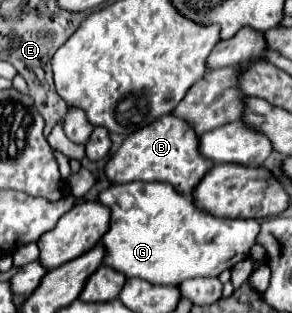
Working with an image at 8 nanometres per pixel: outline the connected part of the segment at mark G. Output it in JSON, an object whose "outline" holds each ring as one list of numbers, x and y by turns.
{"outline":[[137,180,121,186,109,186,99,194,99,202,113,212,109,230,101,240,105,246,103,266,113,268,127,278,141,278,161,286,179,286,183,280,217,276,223,270,233,268,237,262,249,258,249,252,255,244,255,236,259,230,257,220,227,220,209,216,207,212,199,210,191,198,187,200,185,196,177,194,173,186,169,186,167,182]]}

